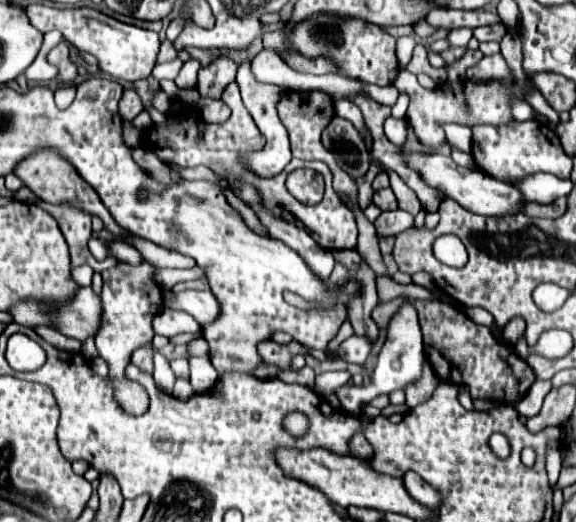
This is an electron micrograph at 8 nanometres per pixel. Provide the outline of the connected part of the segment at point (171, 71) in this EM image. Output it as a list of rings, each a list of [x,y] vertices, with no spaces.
[[[174,58],[172,62],[168,62],[168,64],[156,64],[154,66],[154,70],[152,70],[152,76],[160,82],[160,80],[164,80],[164,78],[168,78],[168,80],[174,80],[176,76],[178,76],[178,70],[182,68],[182,62],[178,60],[178,58]]]

